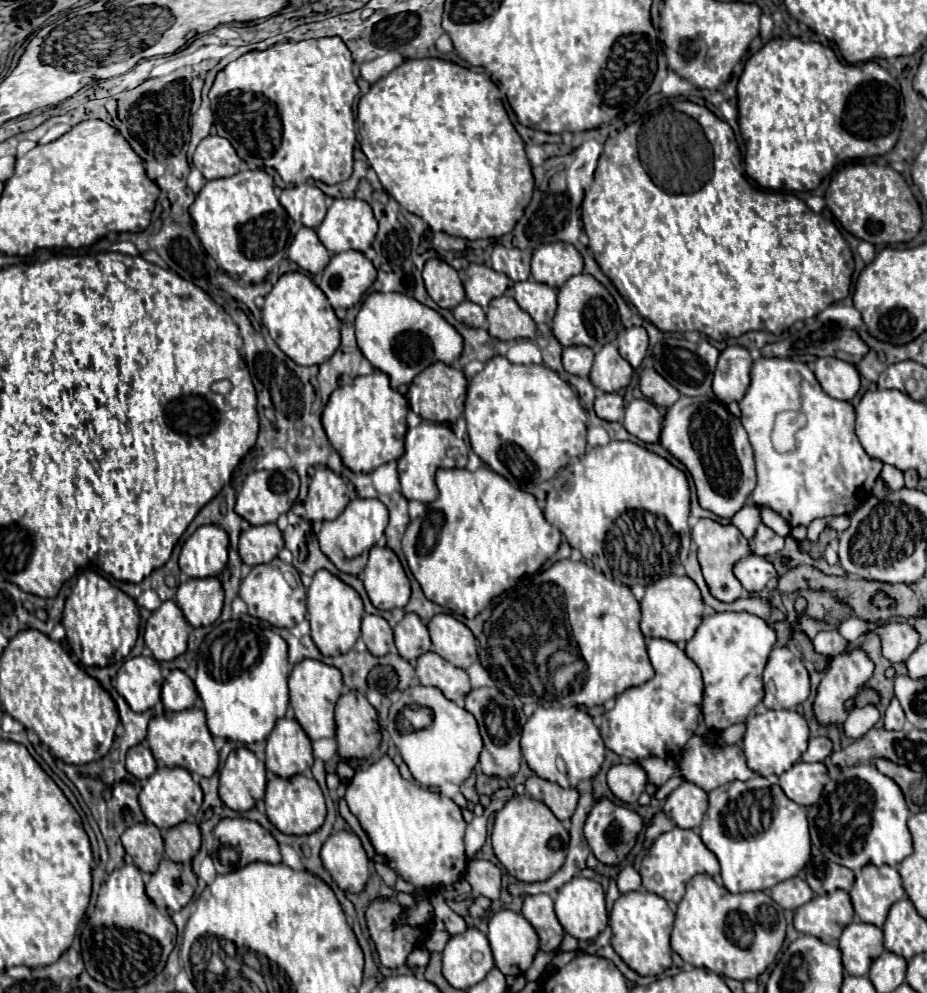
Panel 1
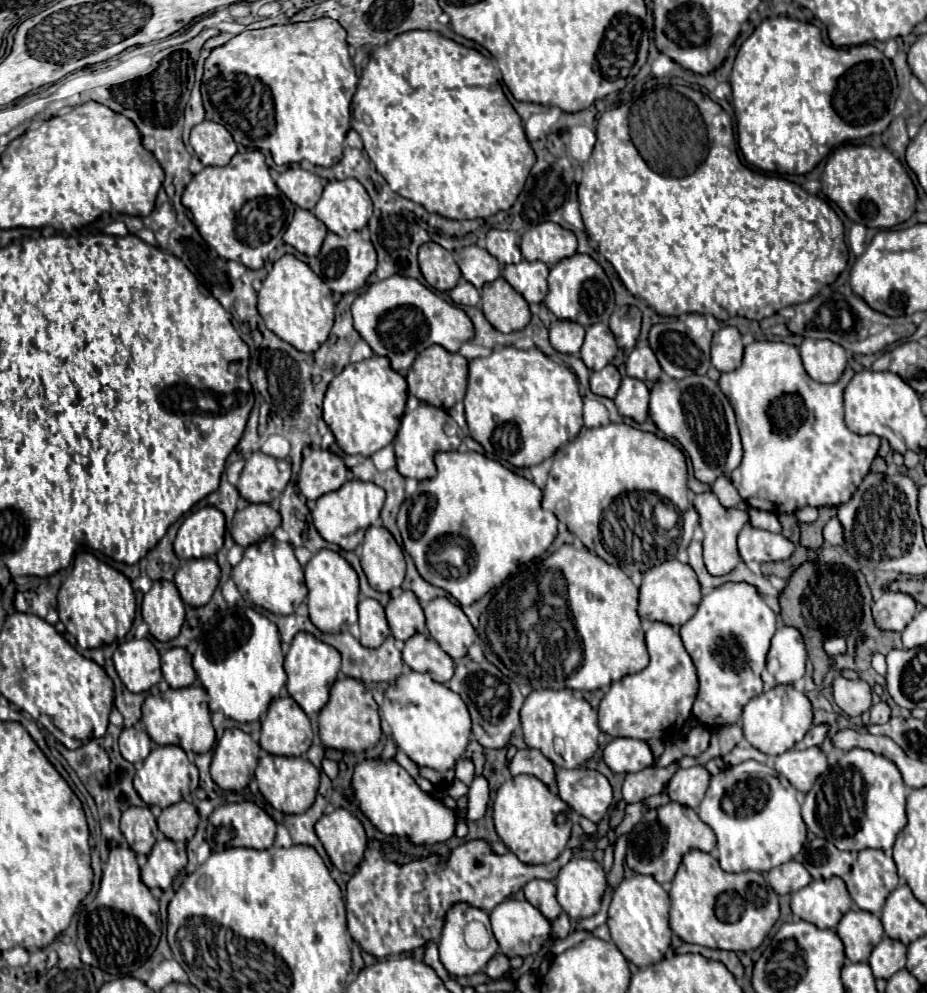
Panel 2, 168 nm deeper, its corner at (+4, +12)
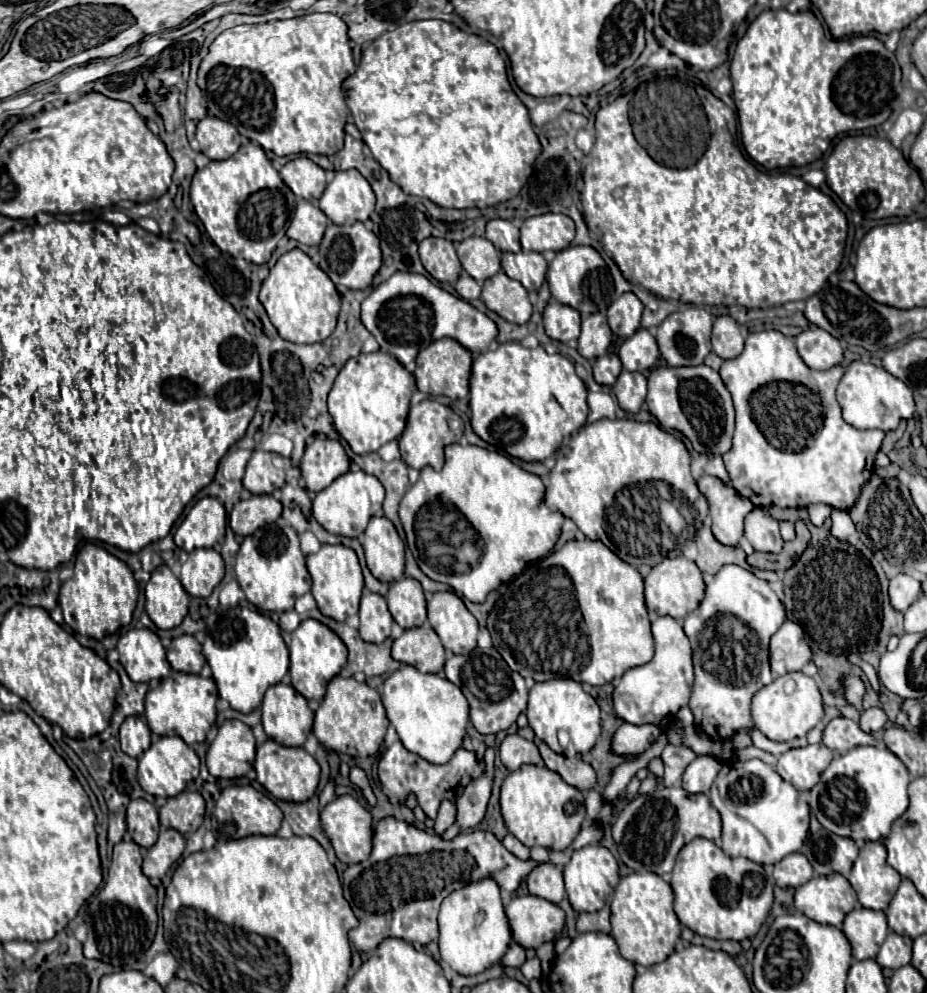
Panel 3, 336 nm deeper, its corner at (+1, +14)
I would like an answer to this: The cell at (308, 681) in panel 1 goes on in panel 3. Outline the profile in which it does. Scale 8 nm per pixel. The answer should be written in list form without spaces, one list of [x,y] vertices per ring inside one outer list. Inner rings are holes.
[[[307,618],[299,624],[299,628],[291,634],[289,644],[289,674],[291,674],[291,686],[303,694],[307,700],[315,698],[321,700],[325,696],[327,682],[341,672],[341,668],[347,664],[347,646],[339,642],[339,636],[319,620]]]

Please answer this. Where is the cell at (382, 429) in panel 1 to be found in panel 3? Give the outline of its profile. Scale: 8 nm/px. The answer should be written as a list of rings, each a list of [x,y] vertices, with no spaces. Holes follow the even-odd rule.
[[[385,352],[359,354],[351,358],[339,372],[333,390],[329,392],[329,414],[341,438],[347,440],[355,454],[369,454],[379,450],[389,440],[403,434],[409,400],[415,388],[415,378],[397,358]]]

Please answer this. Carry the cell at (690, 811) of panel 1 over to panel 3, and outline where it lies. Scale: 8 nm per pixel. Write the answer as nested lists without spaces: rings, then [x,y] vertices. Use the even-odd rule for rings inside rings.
[[[697,756],[683,774],[683,788],[691,794],[697,794],[697,792],[707,794],[719,770],[721,770],[721,762],[717,758]]]

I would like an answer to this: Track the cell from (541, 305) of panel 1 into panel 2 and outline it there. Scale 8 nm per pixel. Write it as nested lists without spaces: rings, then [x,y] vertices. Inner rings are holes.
[[[522,260],[520,264],[508,264],[502,272],[504,280],[524,296],[528,304],[544,302],[548,294],[548,266],[542,262]]]

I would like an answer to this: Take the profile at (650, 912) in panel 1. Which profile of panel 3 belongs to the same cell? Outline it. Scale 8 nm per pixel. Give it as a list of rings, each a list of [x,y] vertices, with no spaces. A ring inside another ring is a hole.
[[[635,872],[621,878],[611,900],[611,924],[621,956],[641,966],[663,962],[681,936],[681,924],[673,912],[673,890],[661,876],[651,872]]]

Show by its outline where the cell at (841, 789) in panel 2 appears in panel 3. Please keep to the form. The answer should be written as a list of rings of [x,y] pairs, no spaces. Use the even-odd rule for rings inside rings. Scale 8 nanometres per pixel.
[[[855,746],[823,770],[823,778],[809,790],[809,806],[817,820],[837,836],[853,838],[855,842],[881,840],[889,836],[893,820],[909,806],[909,782],[905,764],[891,750],[885,746]]]

